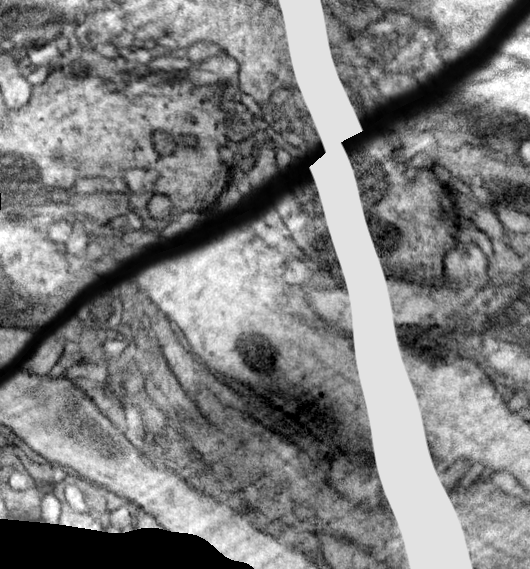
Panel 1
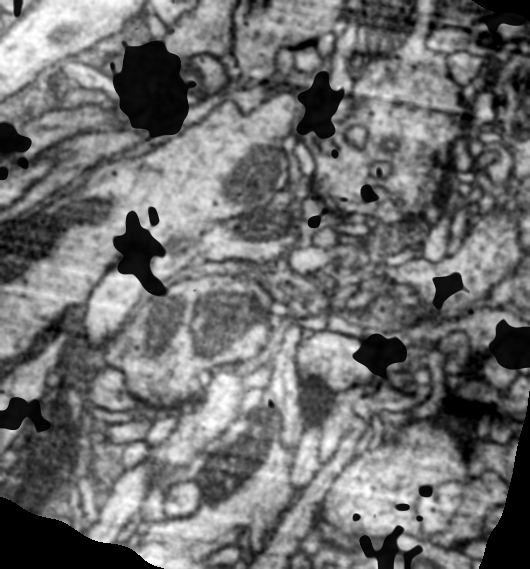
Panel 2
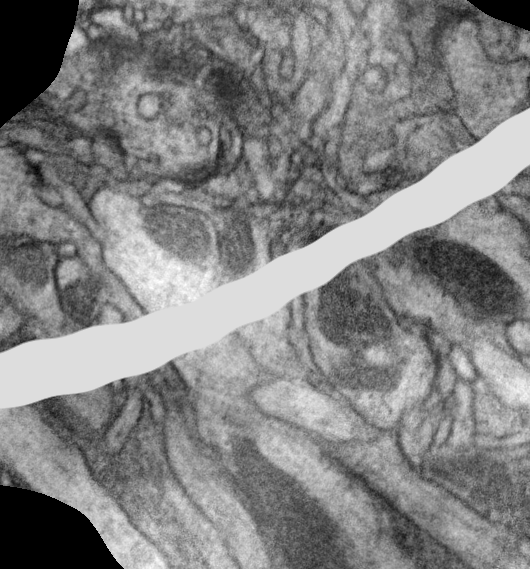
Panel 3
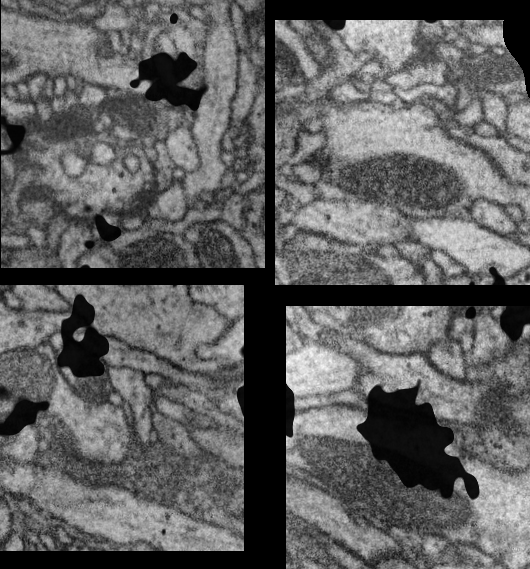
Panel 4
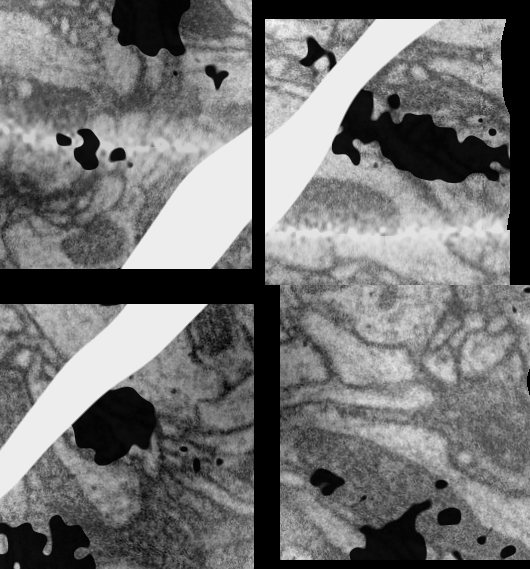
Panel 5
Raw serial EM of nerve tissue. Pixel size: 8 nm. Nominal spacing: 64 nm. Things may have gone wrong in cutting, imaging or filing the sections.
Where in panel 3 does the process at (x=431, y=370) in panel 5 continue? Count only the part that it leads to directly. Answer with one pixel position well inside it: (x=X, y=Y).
(x=417, y=429)

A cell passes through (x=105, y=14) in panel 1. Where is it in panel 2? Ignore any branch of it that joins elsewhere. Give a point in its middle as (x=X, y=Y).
(x=498, y=173)

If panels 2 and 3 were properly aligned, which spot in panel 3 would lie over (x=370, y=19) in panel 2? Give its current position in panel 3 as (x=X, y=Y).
(x=19, y=122)

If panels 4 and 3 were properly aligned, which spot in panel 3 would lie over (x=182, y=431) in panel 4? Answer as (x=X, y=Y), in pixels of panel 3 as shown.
(x=161, y=441)

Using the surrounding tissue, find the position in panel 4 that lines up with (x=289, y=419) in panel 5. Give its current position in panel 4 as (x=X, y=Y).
(x=300, y=426)

